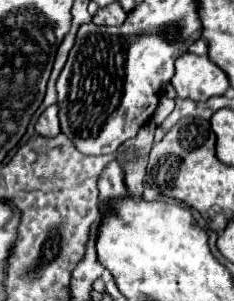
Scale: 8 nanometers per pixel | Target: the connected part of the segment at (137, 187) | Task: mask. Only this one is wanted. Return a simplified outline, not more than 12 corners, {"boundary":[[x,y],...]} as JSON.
{"boundary":[[150,120],[136,138],[116,152],[130,196],[142,196],[156,124]]}

